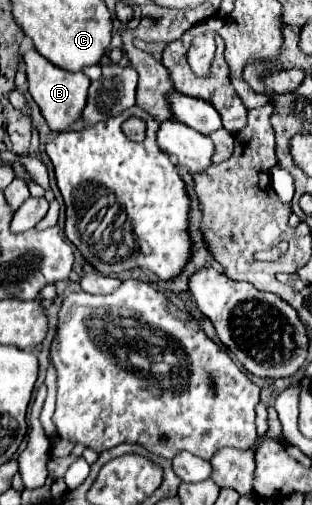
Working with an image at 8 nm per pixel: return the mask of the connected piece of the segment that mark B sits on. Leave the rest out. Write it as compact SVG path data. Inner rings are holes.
M35 48L29 50L23 56L23 60L25 60L27 82L29 82L29 94L33 96L33 100L41 108L41 114L47 120L47 124L53 130L61 132L69 124L79 120L79 114L81 114L81 110L85 106L85 100L87 100L87 88L89 88L91 80L83 72L65 72L65 70L61 70L59 66L55 66L47 58L43 58Z

